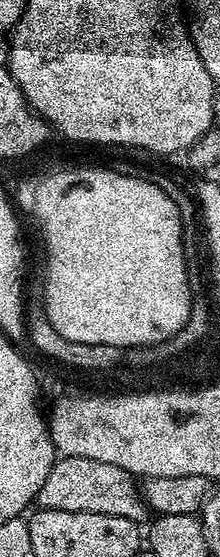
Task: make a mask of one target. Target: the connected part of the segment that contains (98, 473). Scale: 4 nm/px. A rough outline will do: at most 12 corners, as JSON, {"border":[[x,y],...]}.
{"border":[[58,457],[35,499],[59,512],[142,521],[134,475]]}

